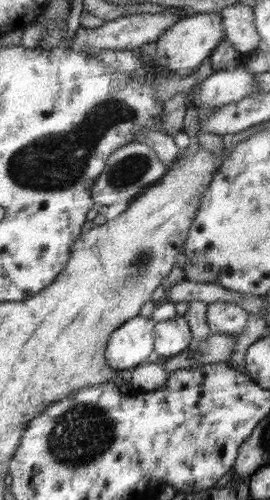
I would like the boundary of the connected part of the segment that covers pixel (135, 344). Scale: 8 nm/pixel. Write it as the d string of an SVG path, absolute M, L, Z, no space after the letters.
M139 316L115 331L106 347L106 359L110 366L120 373L147 363L153 353L153 325L153 318Z

